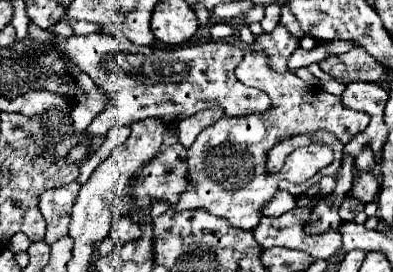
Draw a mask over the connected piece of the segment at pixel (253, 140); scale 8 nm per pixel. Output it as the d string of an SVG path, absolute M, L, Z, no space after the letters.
M247 51L235 69L235 75L245 85L263 89L271 97L271 109L261 115L247 117L223 115L217 123L205 127L195 139L195 145L187 149L187 189L179 195L177 203L169 205L177 213L187 209L205 209L207 213L225 217L233 227L255 229L263 217L263 207L279 191L277 185L281 181L277 173L269 173L265 167L269 149L287 137L315 131L329 131L341 143L349 143L369 125L371 117L343 107L341 97L329 95L321 87L301 81L291 71L275 73L263 51Z

